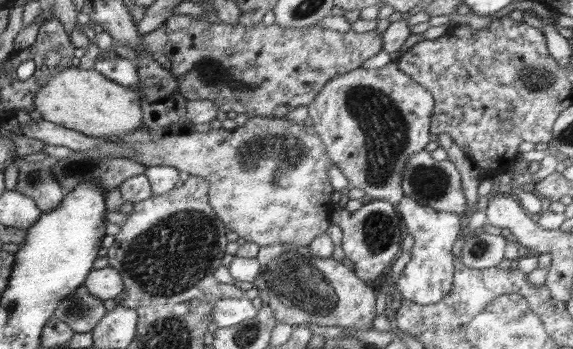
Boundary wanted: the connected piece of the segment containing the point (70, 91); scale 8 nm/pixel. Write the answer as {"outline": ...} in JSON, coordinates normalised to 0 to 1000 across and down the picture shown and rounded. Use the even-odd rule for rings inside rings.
{"outline":[[[134,181],[65,249],[59,295],[72,341],[166,395],[229,387],[253,350],[244,269],[161,201],[140,201]]]}

